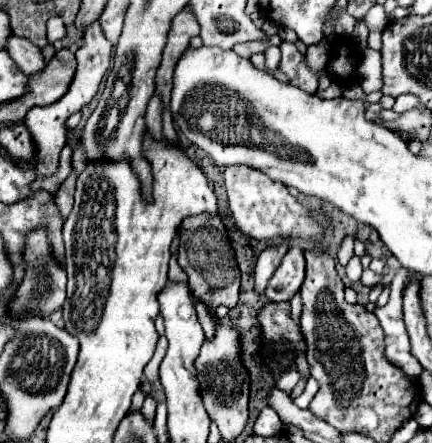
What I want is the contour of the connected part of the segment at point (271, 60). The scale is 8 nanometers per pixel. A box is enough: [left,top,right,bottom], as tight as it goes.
[264,46,280,70]

